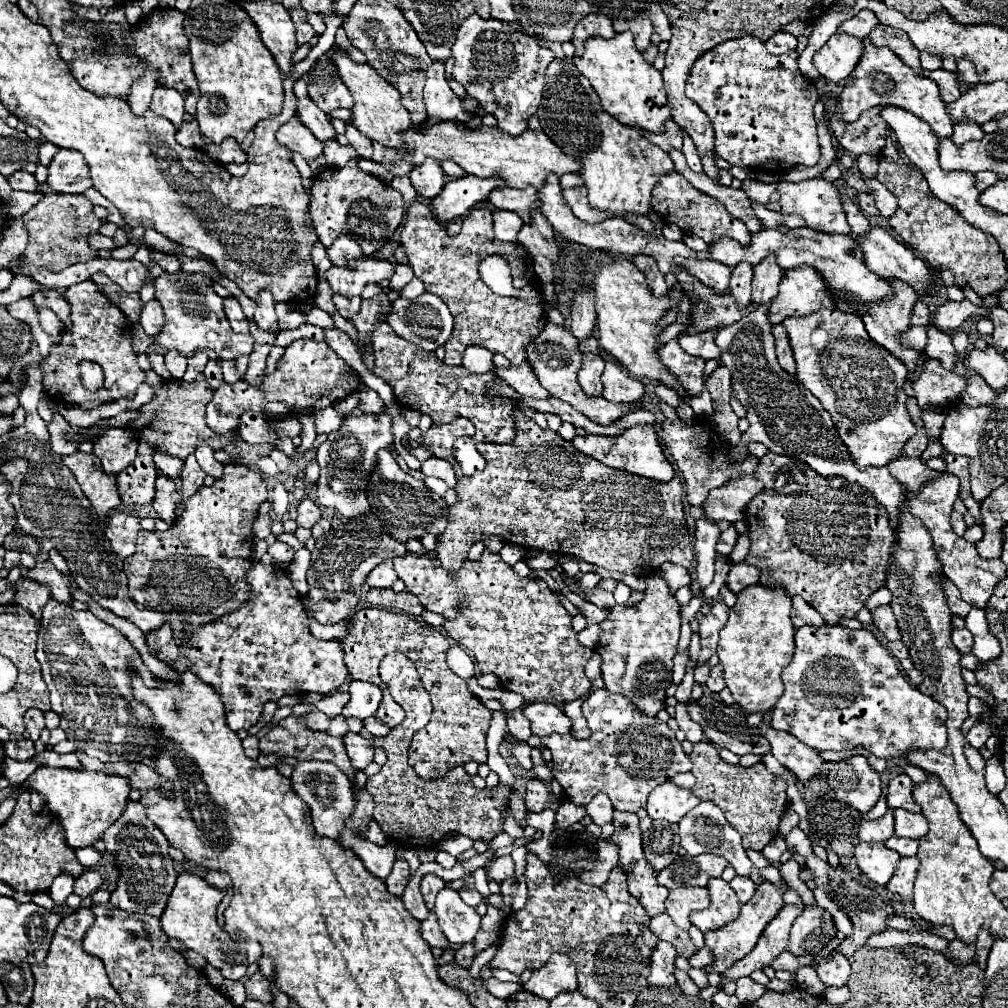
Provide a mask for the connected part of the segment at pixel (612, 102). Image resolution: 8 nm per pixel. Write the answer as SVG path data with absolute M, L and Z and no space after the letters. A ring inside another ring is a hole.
M631 31L617 33L615 39L589 39L583 57L573 57L579 73L591 81L591 87L601 99L605 113L615 117L625 127L663 133L665 121L671 119L661 73L643 59L637 51Z

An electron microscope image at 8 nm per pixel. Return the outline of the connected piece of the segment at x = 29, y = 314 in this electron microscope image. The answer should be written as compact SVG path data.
M31 299L15 301L15 303L7 305L7 311L11 313L13 318L26 322L29 325L33 339L37 341L37 345L39 345L41 357L45 359L45 357L49 355L49 349L51 349L51 339L49 339L41 329L38 309L33 301L31 301Z

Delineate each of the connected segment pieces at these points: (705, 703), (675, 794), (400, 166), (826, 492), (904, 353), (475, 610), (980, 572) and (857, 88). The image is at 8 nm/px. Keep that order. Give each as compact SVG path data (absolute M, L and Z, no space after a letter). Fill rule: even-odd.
M703 695L699 701L695 701L695 703L689 705L689 715L691 715L693 721L697 721L703 727L707 739L713 745L725 747L725 749L733 751L735 755L747 755L747 753L751 753L751 755L761 755L763 757L765 753L771 751L771 745L767 743L767 739L759 733L757 727L751 727L747 723L747 715L743 715L741 707L737 707L737 705L729 707L729 705L721 703L721 701L715 701L713 695Z
M667 781L655 787L647 799L647 815L651 819L665 819L677 823L687 811L697 807L701 801L693 795L691 789L681 789L675 783Z
M443 121L433 127L425 127L423 133L407 131L405 143L407 143L409 153L413 155L411 163L399 159L399 155L395 155L395 151L387 151L385 147L379 147L379 143L373 143L375 153L373 153L371 161L381 163L393 175L409 175L409 171L427 157L435 159L439 163L445 159L453 159L459 167L465 169L467 175L475 175L475 177L483 177L483 179L491 177L491 175L501 175L509 187L517 187L517 189L525 189L527 185L541 189L545 185L547 175L551 175L551 173L561 177L565 173L579 173L583 169L583 165L577 159L565 155L543 131L525 129L517 137L503 135L503 131L499 131L497 127L491 127L491 131L487 127L463 131L461 127Z
M767 453L759 459L755 475L765 483L765 489L751 499L751 505L747 505L745 521L751 537L751 549L745 561L761 571L761 581L765 585L779 583L787 595L803 597L827 625L837 625L839 617L855 617L855 613L865 605L865 599L883 587L891 559L895 531L891 529L883 505L879 505L859 483L849 483L843 477L821 477L807 463L787 455Z
M889 281L889 285L893 287L895 297L887 299L887 303L883 303L883 307L869 307L871 317L863 317L863 323L865 323L869 337L877 345L887 349L891 355L895 355L901 363L905 363L905 367L909 369L909 375L911 375L919 363L921 353L911 347L905 347L901 343L899 335L911 327L909 317L917 303L917 295L905 283Z
M489 549L475 561L465 559L459 571L443 569L435 551L423 551L421 555L407 551L405 557L395 557L393 565L399 579L405 583L405 591L413 593L427 611L439 611L445 619L443 629L447 635L469 651L481 673L497 675L503 689L521 693L529 703L535 699L567 703L589 695L591 681L585 677L585 663L591 659L593 649L579 645L577 633L571 627L571 615L543 579L521 579L511 565L503 563L499 553L491 553Z
M943 473L939 479L927 483L927 487L919 489L915 495L909 495L909 511L913 515L917 515L923 521L923 525L929 529L937 557L943 565L943 573L947 579L951 579L957 585L963 601L967 601L969 605L973 605L977 609L985 609L993 595L995 585L999 581L1003 581L1007 577L1007 573L999 559L993 559L993 561L979 559L975 545L967 543L963 537L955 535L955 531L951 531L949 513L953 511L953 503L957 497L959 497L959 479Z
M863 39L863 57L859 59L853 73L845 81L839 109L843 119L855 121L865 109L871 109L877 105L893 105L893 107L911 111L923 121L927 121L939 139L951 137L953 123L947 121L947 111L945 111L945 103L941 101L939 87L927 77L917 79L915 73L907 69L905 63L889 47L877 47L869 39Z

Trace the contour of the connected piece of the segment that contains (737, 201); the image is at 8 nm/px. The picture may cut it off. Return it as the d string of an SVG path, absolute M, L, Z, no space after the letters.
M673 149L669 155L671 155L673 163L675 163L675 171L677 171L679 175L683 175L695 189L703 191L705 195L711 195L711 197L719 199L719 201L727 207L727 211L731 211L731 215L739 217L739 219L747 225L747 229L749 229L751 233L759 233L761 221L755 217L755 213L753 213L753 209L751 209L751 201L749 201L749 197L745 195L745 191L711 183L711 179L707 179L705 173L703 173L703 175L695 175L695 173L687 167L686 159L683 159L683 153L677 151L677 149Z

